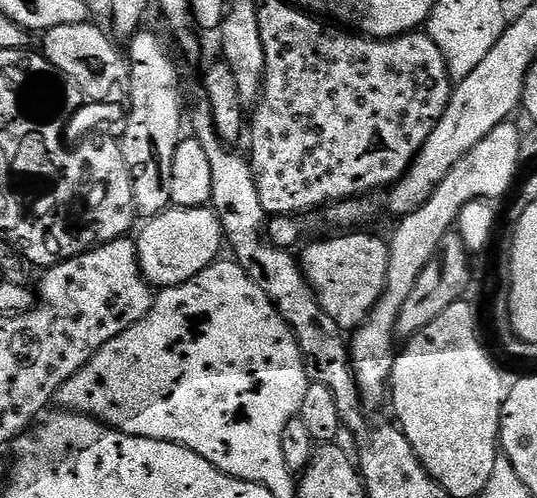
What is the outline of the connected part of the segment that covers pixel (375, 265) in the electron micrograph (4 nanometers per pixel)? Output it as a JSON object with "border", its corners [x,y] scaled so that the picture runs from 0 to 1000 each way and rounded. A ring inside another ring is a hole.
{"border":[[[644,464],[639,476],[585,484],[559,508],[562,552],[592,596],[596,616],[639,665],[676,653],[700,616],[723,560],[724,490],[689,468]]]}

